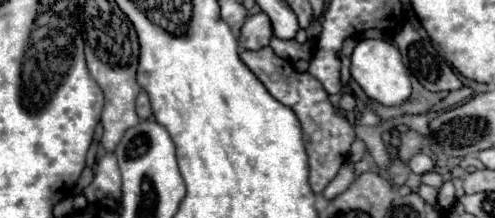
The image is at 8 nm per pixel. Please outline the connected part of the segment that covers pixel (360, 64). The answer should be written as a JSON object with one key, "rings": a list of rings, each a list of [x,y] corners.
{"rings":[[[362,40],[352,52],[352,64],[350,64],[352,78],[360,84],[360,88],[366,92],[368,98],[384,104],[384,106],[402,106],[410,98],[410,80],[408,70],[402,64],[402,56],[398,48],[394,48],[388,40]]]}

